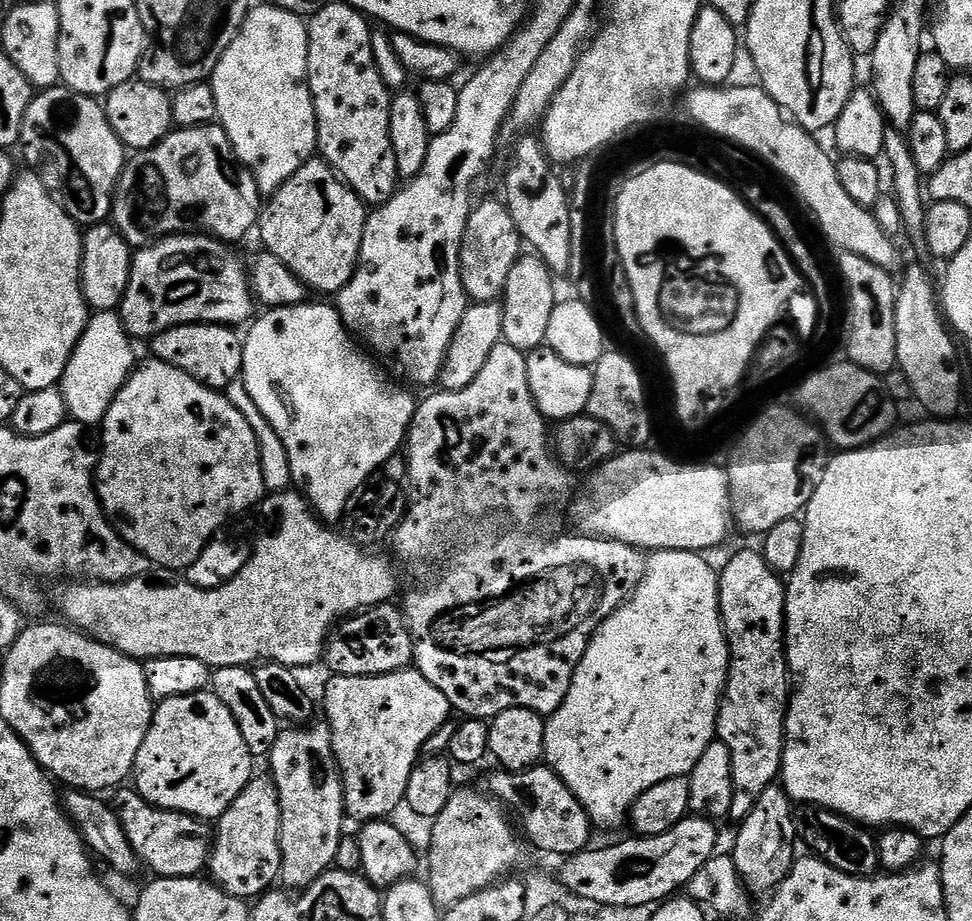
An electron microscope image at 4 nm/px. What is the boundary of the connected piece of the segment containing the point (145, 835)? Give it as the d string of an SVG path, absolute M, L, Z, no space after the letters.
M128 786L121 787L115 796L114 807L126 830L126 838L130 838L130 846L147 867L149 864L156 871L157 877L199 877L203 873L200 871L209 867L212 855L210 841L214 832L205 821L196 816L187 816L185 812L167 812L165 808L155 808Z

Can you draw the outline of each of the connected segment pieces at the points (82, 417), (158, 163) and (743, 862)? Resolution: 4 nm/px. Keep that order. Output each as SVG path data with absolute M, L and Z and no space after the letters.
M115 311L96 312L89 319L86 330L66 366L58 385L66 398L69 417L77 424L99 425L114 398L137 367L133 337L128 335L122 318Z
M219 126L180 128L153 148L137 151L124 165L124 172L112 201L111 223L126 238L133 249L139 250L165 236L207 234L225 242L236 242L260 222L262 193L252 171L234 154L230 138Z
M779 783L772 784L762 790L762 798L758 798L748 817L739 821L738 828L736 845L730 849L736 872L749 893L767 897L792 873L792 865L798 859L798 820L794 815L794 802Z

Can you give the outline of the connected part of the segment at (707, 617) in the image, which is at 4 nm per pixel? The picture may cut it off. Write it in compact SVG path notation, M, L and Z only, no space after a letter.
M666 550L653 552L647 557L648 565L644 577L635 592L625 600L622 607L606 618L594 634L578 670L570 682L570 690L562 702L562 706L553 716L547 717L544 725L544 758L543 763L551 768L568 789L578 798L578 802L586 810L588 819L597 829L616 828L629 819L634 802L658 782L666 782L670 778L688 776L694 766L698 766L698 758L706 754L706 750L717 739L716 720L720 716L720 701L724 699L724 688L728 685L728 667L730 666L730 650L728 649L728 634L724 630L724 620L720 616L720 577L717 569L711 568L704 561L705 557L698 552L679 552Z

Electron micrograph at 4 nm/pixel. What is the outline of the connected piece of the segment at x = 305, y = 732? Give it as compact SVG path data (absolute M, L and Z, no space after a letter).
M312 722L307 726L285 727L281 731L278 742L274 742L270 757L270 763L272 763L270 778L276 784L280 795L280 809L282 810L280 880L283 887L288 890L309 888L323 872L329 871L335 865L338 846L346 835L346 829L344 829L344 820L346 821L344 783L340 777L340 767L334 754L332 732L327 723L316 723Z

